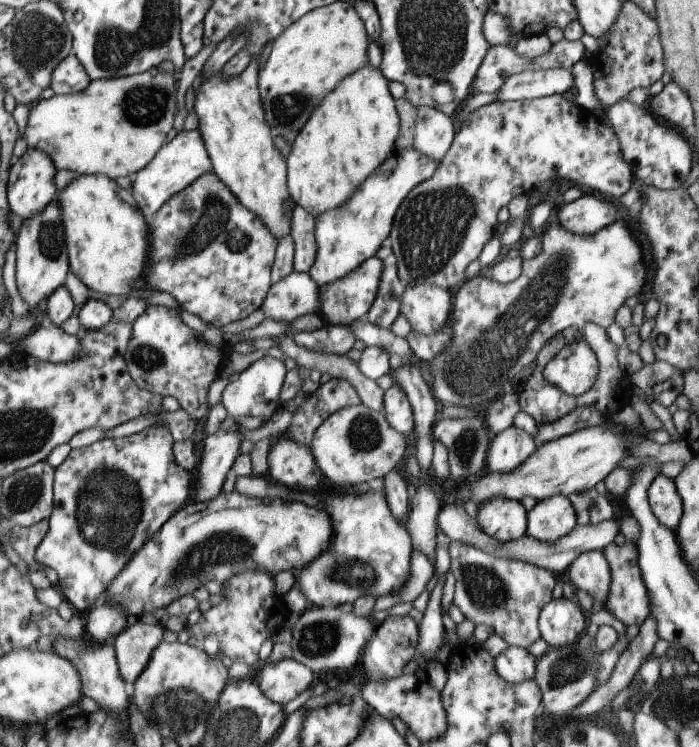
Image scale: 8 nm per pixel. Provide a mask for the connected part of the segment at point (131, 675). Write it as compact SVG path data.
M135 620L114 639L112 645L117 665L129 693L132 684L148 666L154 649L163 641L164 630L165 627L160 624L153 626Z

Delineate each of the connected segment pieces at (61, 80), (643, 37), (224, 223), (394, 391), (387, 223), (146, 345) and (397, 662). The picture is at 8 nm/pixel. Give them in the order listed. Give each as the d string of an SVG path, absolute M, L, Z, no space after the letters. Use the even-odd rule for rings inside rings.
M71 54L64 58L52 72L50 87L56 95L80 93L91 84L86 70L78 58Z
M631 1L623 4L620 15L609 32L609 37L600 36L598 43L600 51L589 56L590 64L593 68L593 86L596 97L601 105L606 109L621 99L626 99L632 90L643 87L649 89L655 82L662 79L665 71L665 57L661 44L661 33L659 25L654 17L646 15L642 8L639 8Z
M208 172L201 175L191 186L182 190L179 194L171 197L154 215L152 220L147 222L149 232L149 254L147 257L147 266L144 270L142 284L144 286L157 289L159 292L167 292L172 295L181 305L181 308L202 319L208 327L220 329L227 324L245 319L254 311L260 309L264 300L267 298L269 289L272 286L272 268L275 262L275 253L278 240L275 235L264 225L264 222L253 214L248 208L245 208L238 198L216 177L214 172Z
M395 382L392 387L384 391L383 400L384 410L382 412L386 414L388 424L404 436L408 432L412 432L414 430L414 414L402 386Z
M413 147L394 148L344 205L315 218L316 261L308 274L318 286L342 279L368 258L375 257L382 242L389 238L396 212L404 198L408 197L410 190L434 175L439 162L433 163Z
M148 306L147 310L136 318L131 329L131 340L124 354L125 364L132 380L144 390L154 395L174 396L184 412L198 421L209 414L208 388L221 375L221 360L224 358L222 347L206 346L197 340L200 333L194 332L182 322L178 312L163 306Z
M391 615L377 624L362 652L362 664L370 680L387 681L402 675L404 666L416 657L418 639L419 626L409 615Z

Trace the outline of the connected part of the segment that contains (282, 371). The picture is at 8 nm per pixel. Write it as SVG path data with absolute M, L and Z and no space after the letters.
M266 356L254 362L244 369L230 382L222 394L221 403L227 411L228 416L240 418L240 416L250 416L263 418L266 421L278 408L280 408L280 390L284 384L286 376L285 362L278 358Z

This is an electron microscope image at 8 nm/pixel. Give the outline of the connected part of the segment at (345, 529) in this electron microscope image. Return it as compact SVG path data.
M369 489L365 493L356 494L344 491L337 492L334 496L326 498L326 514L332 518L332 542L330 548L320 554L320 558L312 560L304 570L295 574L295 582L300 584L300 592L314 607L339 607L340 605L353 604L361 596L373 596L380 598L392 592L398 592L410 576L410 564L412 564L412 540L405 525L394 518L388 508L386 496L383 490Z

